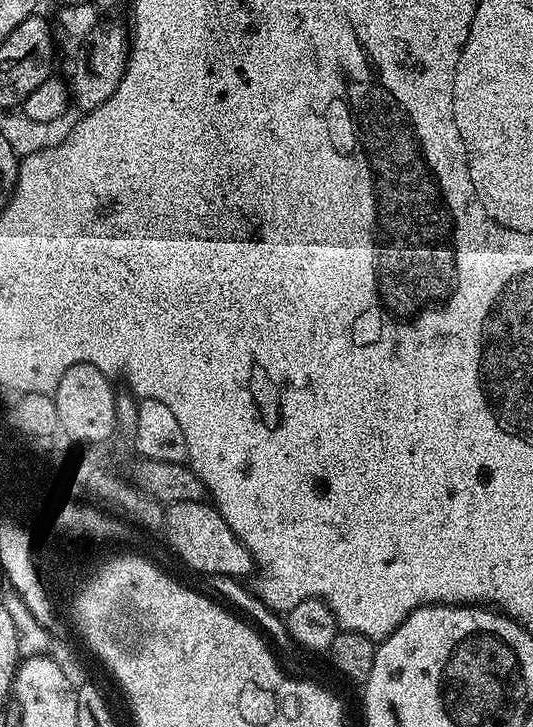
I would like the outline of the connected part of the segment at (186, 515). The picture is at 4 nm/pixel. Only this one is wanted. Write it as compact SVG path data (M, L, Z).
M178 502L167 505L164 513L163 535L168 535L168 544L176 551L176 556L188 568L196 572L205 572L210 578L235 577L245 578L254 569L254 561L250 550L226 526L220 511L211 503Z

